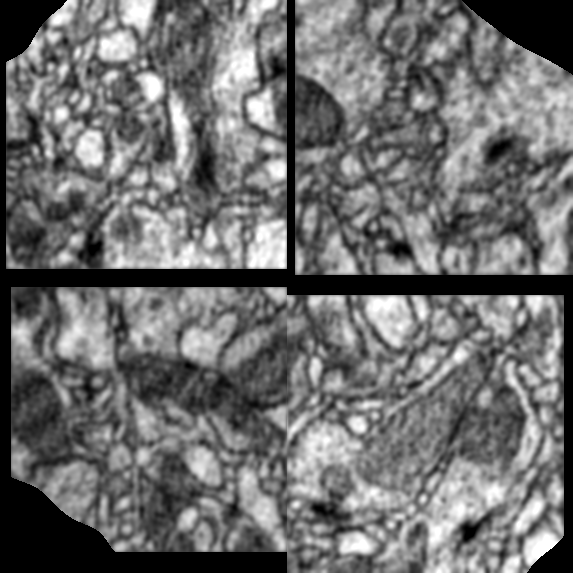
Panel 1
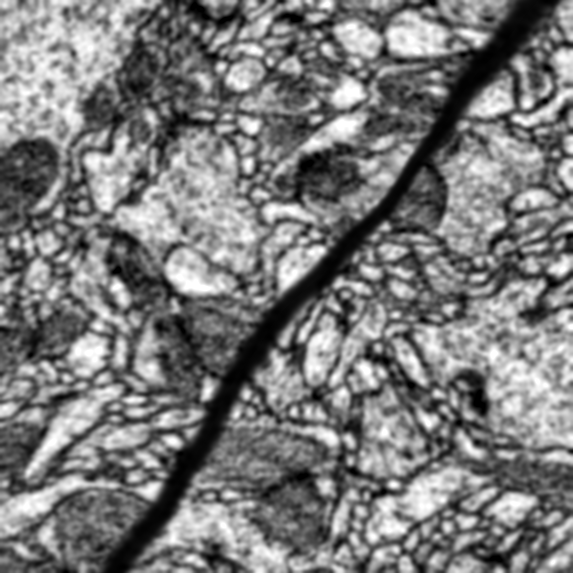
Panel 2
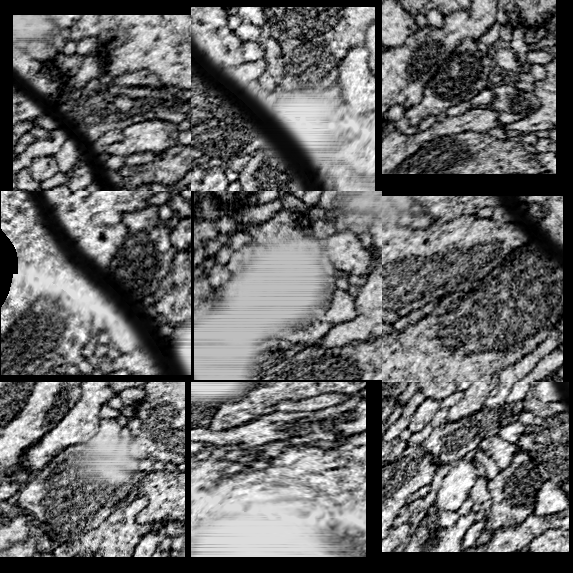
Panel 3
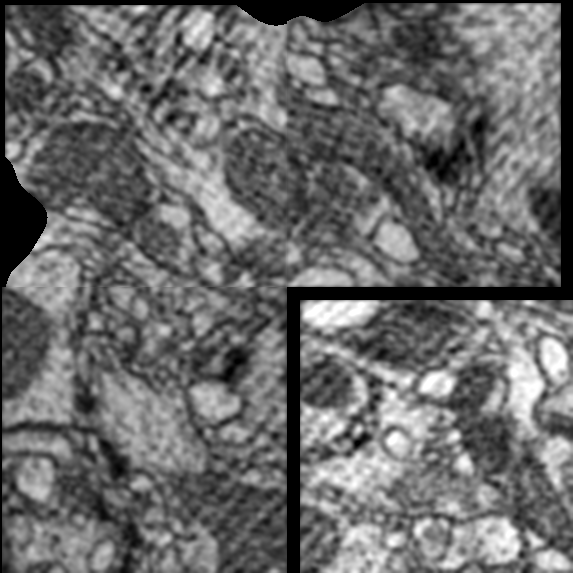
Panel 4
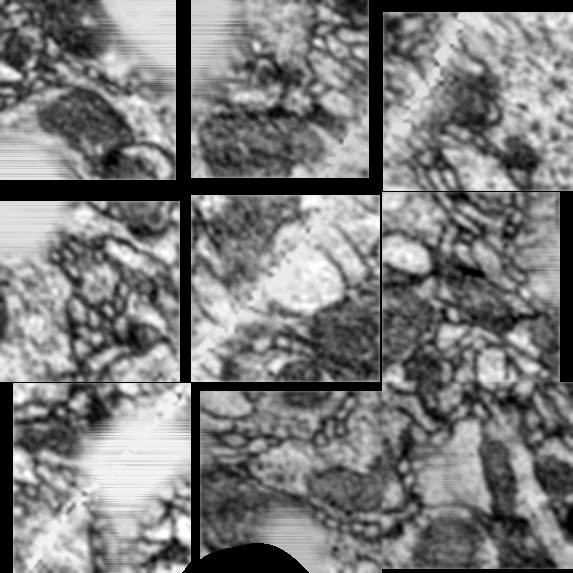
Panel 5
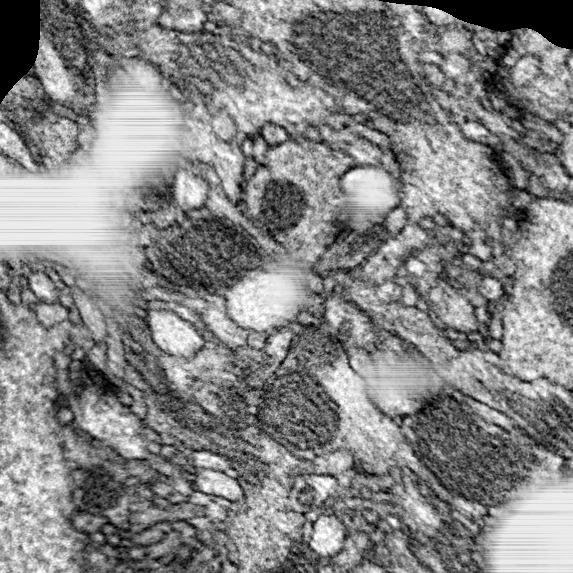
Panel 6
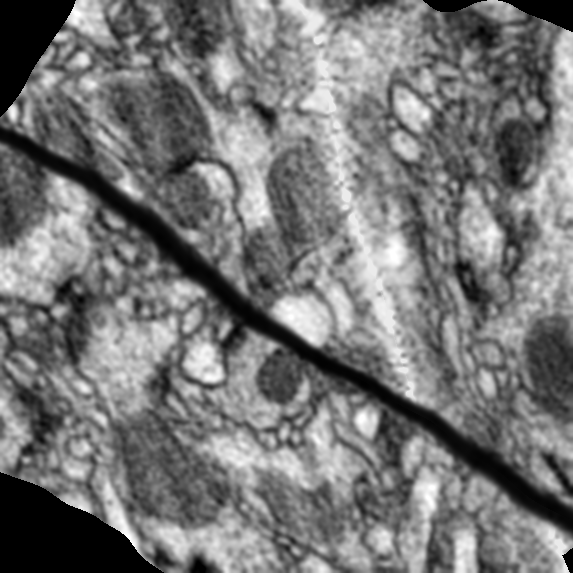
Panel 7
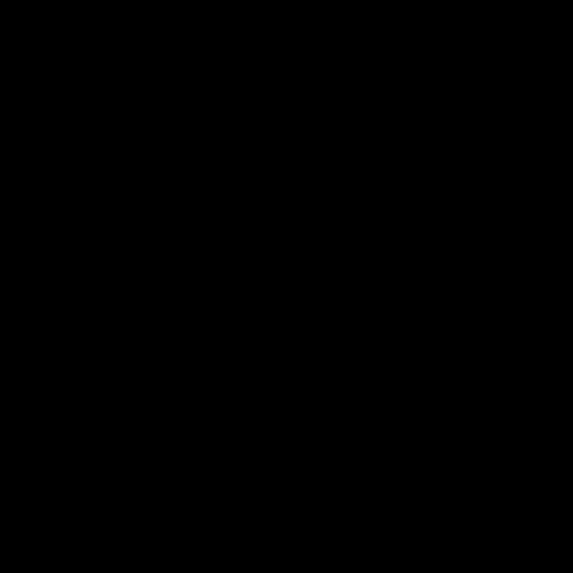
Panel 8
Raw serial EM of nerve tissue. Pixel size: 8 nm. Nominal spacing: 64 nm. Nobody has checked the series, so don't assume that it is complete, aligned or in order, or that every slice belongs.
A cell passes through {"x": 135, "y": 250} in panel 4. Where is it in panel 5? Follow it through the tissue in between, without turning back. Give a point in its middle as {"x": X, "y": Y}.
{"x": 124, "y": 256}

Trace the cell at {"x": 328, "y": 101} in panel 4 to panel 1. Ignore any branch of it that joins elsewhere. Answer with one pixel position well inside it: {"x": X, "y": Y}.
{"x": 140, "y": 176}

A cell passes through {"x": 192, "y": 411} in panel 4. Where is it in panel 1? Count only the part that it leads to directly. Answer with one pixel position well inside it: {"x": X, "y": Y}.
{"x": 386, "y": 308}

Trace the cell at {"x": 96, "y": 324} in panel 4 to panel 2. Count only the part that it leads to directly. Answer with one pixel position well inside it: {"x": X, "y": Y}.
{"x": 448, "y": 309}

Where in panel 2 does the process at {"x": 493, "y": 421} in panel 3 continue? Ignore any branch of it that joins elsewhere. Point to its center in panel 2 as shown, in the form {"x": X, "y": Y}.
{"x": 59, "y": 321}

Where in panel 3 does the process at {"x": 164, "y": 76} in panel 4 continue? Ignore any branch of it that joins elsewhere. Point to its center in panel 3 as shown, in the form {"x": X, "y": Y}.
{"x": 359, "y": 224}

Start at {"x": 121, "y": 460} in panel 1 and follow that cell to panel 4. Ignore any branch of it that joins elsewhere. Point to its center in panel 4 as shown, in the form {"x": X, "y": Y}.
{"x": 512, "y": 254}

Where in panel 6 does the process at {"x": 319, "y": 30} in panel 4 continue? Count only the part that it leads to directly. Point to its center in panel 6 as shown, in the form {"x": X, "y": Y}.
{"x": 199, "y": 520}

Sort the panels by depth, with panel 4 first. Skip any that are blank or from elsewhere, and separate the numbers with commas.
4, 6, 7, 5, 3, 2, 1

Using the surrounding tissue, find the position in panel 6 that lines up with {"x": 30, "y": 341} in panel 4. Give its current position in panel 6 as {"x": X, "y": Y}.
{"x": 566, "y": 277}

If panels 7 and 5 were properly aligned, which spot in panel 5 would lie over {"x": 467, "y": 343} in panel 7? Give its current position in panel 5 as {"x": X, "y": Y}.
{"x": 506, "y": 254}

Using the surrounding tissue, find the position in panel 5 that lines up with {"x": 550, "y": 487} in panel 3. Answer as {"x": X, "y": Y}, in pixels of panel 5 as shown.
{"x": 397, "y": 366}

